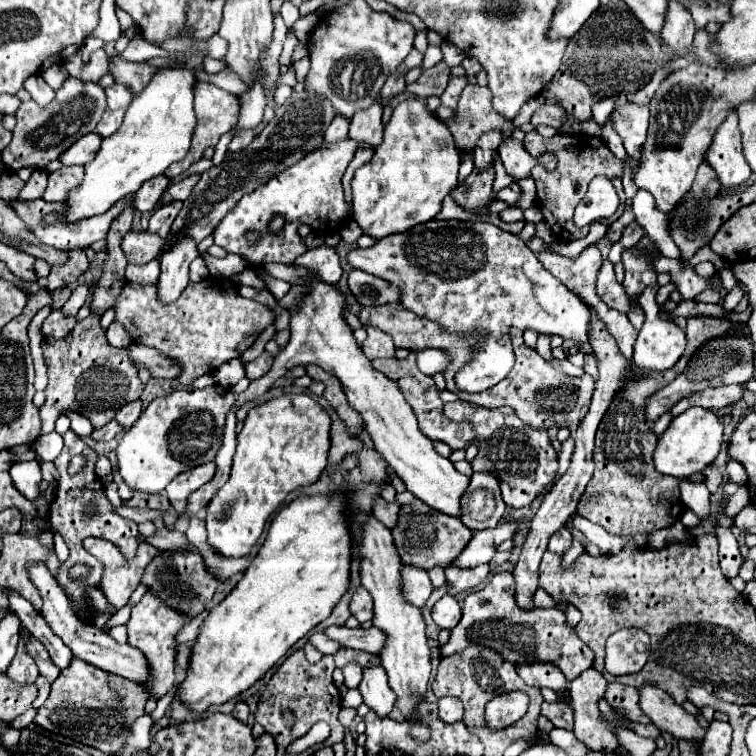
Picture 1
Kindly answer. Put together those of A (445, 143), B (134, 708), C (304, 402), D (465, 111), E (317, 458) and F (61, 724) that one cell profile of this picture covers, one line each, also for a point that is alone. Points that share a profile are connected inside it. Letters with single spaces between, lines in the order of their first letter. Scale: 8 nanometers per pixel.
A
B F
C E
D

